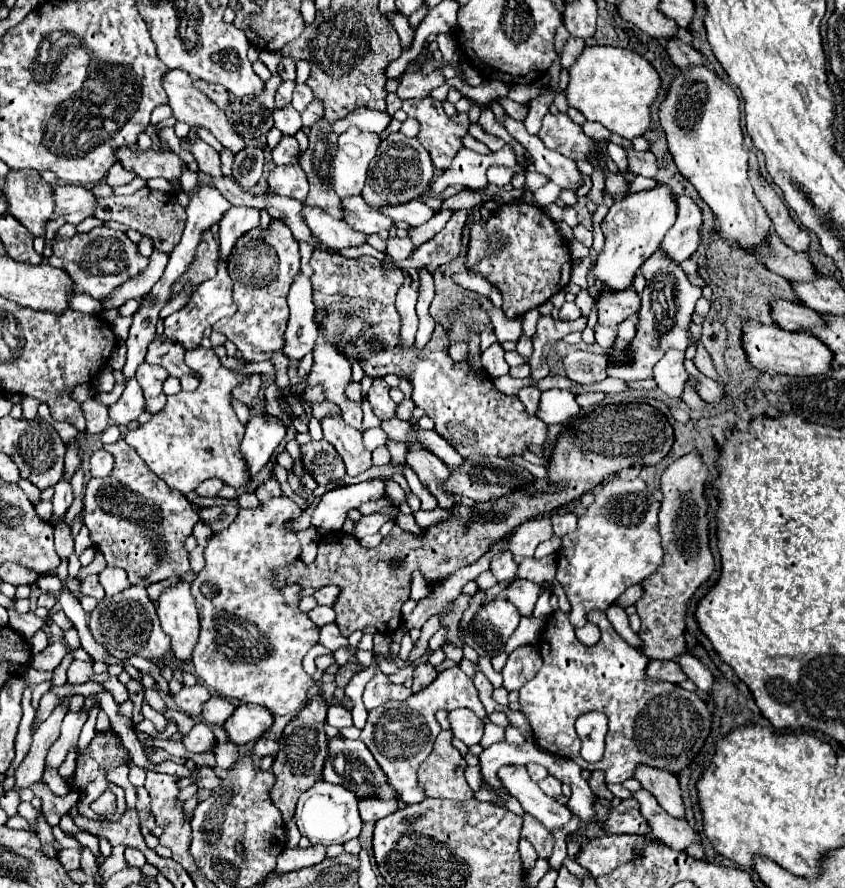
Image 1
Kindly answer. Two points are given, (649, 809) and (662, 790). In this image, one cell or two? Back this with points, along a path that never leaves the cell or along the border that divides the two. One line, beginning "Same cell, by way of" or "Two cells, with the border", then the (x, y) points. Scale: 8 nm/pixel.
Two cells, with the border (642, 789), (650, 791), (666, 813), (669, 813), (672, 817), (684, 818)

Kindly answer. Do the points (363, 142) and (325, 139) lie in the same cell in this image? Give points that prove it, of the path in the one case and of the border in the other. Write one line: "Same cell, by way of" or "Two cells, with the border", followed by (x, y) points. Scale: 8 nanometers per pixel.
Two cells, with the border (339, 136), (338, 150), (335, 152), (335, 159), (333, 162), (332, 187), (334, 187), (334, 191), (338, 194), (338, 197), (341, 197), (341, 199)

